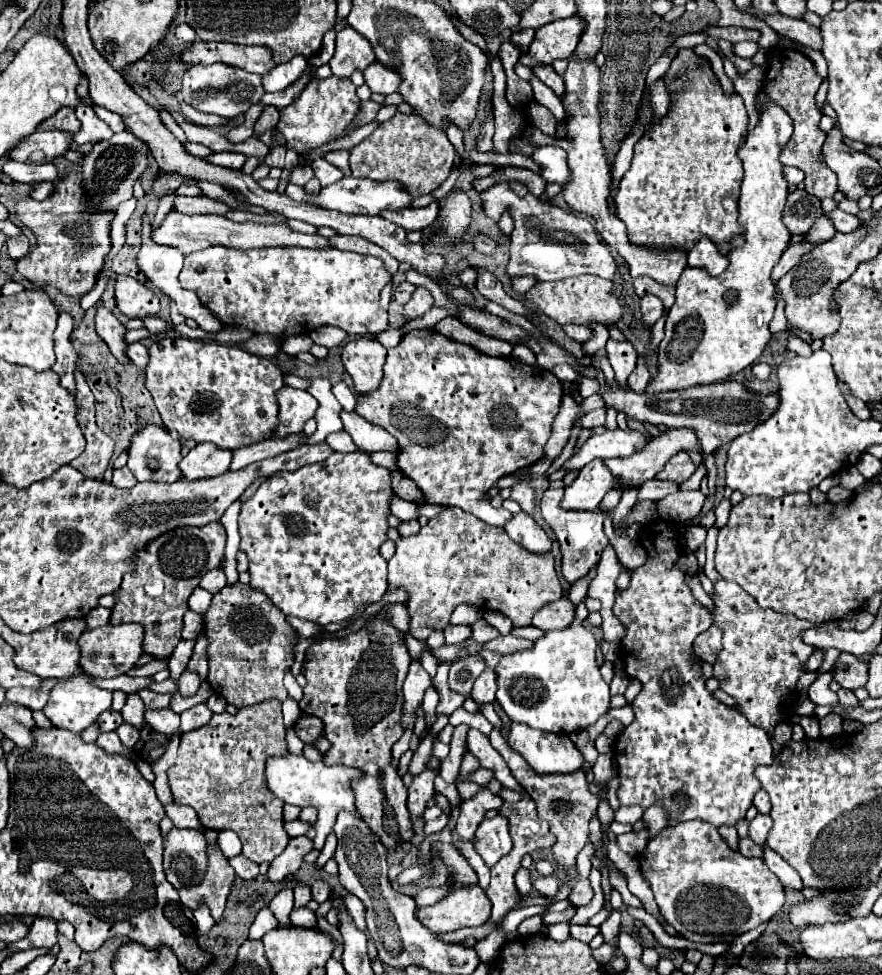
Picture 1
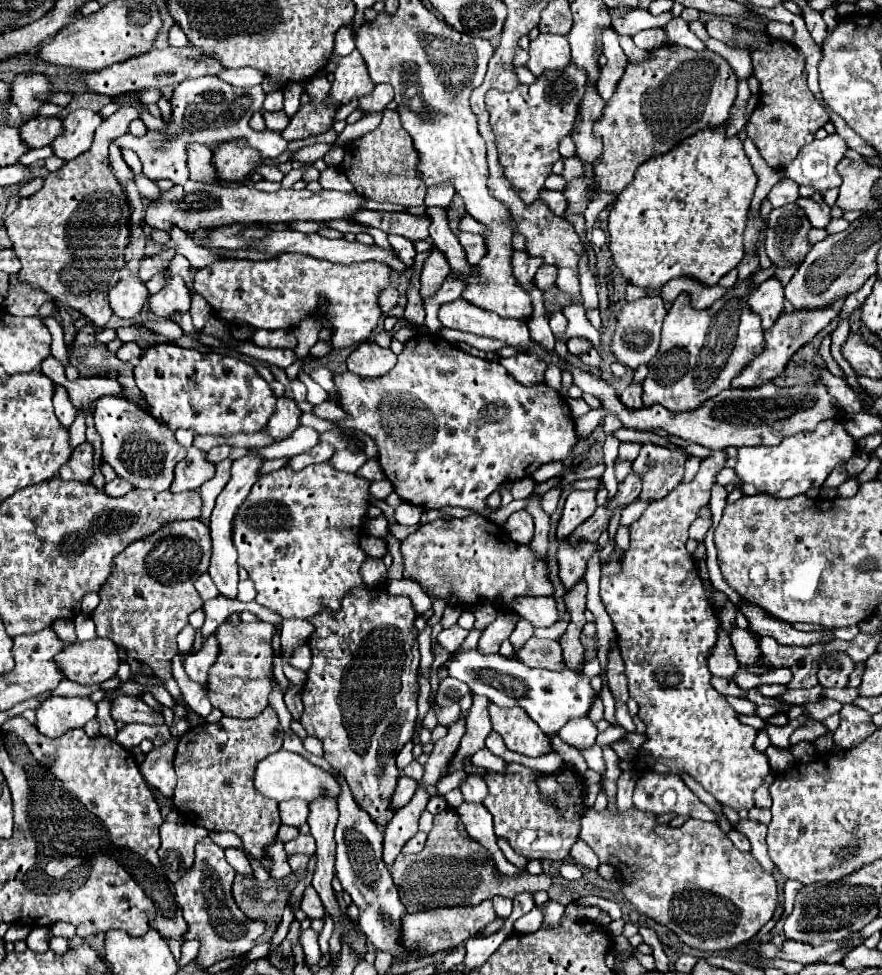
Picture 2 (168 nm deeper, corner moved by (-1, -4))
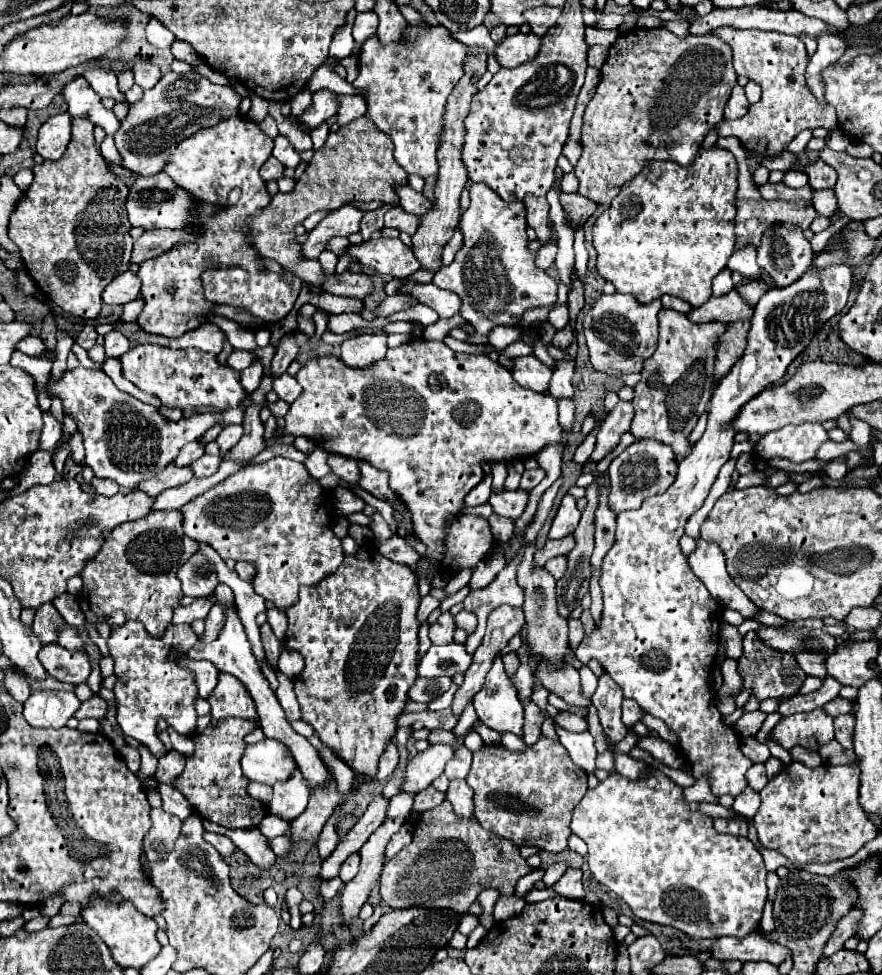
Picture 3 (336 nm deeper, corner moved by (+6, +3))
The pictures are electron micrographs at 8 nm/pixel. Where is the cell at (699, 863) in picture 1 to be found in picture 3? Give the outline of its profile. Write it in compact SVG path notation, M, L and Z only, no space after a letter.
M660 770L638 782L630 782L620 774L598 782L574 808L570 828L588 844L592 876L610 892L618 894L636 918L672 926L696 940L722 936L744 938L758 930L768 894L762 854L748 838L720 834L714 830L710 816L690 812L682 800L682 788Z

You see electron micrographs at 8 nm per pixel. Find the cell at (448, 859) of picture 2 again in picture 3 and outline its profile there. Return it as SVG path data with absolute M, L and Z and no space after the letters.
M444 800L440 806L420 814L412 844L384 864L380 896L394 910L420 906L466 912L488 886L500 894L514 894L516 880L528 872L532 868L520 856L518 846L484 830L476 818L456 818L452 804Z

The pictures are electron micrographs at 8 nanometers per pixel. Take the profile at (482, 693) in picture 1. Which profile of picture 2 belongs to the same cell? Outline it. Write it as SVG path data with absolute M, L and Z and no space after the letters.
M473 695L473 707L469 711L467 719L467 731L459 743L459 749L449 761L449 767L445 775L451 775L455 771L465 769L465 759L469 759L473 753L485 747L485 739L491 733L491 721L489 721L489 711L487 711L489 699L483 695Z

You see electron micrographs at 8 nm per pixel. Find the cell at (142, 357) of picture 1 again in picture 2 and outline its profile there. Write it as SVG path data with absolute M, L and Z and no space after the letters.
M123 343L121 349L117 351L117 359L121 361L135 361L139 359L139 355L141 355L141 347L137 343Z

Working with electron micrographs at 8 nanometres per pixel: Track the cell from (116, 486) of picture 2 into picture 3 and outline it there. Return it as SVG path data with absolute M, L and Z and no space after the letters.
M94 478L92 488L96 494L104 494L104 496L114 496L120 492L118 484L114 484L114 480L106 480L106 478Z

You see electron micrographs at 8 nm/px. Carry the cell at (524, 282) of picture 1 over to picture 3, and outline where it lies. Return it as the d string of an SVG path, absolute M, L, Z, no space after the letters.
M554 236L554 240L555 243L550 242L550 244L542 246L536 254L536 266L538 266L540 270L546 270L546 268L555 261L557 254L556 236Z

